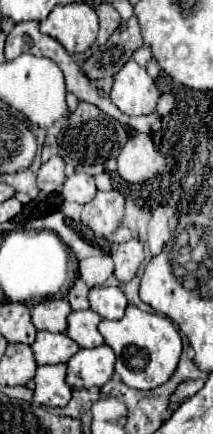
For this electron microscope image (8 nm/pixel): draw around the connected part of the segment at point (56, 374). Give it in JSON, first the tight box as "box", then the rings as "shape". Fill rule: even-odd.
{"box":[34,364,72,406],"shape":[[[66,364],[38,366],[34,384],[34,400],[42,406],[66,406],[72,400],[72,386],[66,382]]]}

